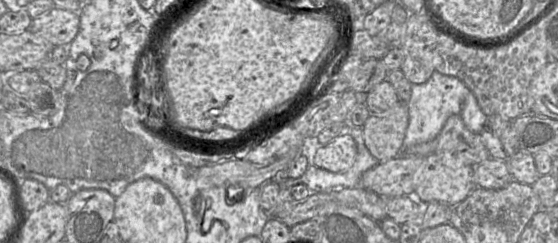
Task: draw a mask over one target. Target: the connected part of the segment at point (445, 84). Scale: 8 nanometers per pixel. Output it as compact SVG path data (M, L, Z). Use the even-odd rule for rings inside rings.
M434 71L431 77L421 84L412 84L411 96L406 103L409 122L403 141L403 153L417 144L435 139L441 132L447 119L460 115L465 126L472 132L480 134L487 115L481 110L474 94L458 78Z

